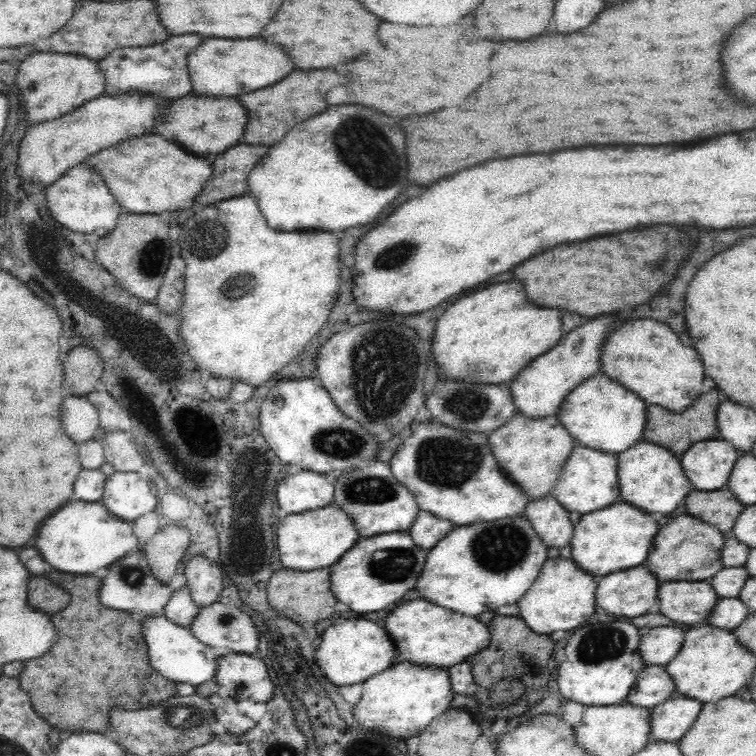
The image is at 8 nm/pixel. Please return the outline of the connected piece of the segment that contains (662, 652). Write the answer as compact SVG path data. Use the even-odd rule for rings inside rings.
M652 627L643 631L638 651L646 665L665 665L678 654L684 642L685 627Z

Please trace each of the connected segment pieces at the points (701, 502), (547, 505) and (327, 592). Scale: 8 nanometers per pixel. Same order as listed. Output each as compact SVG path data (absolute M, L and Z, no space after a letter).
M728 488L713 492L693 490L684 503L689 515L710 523L726 535L730 535L736 518L745 507Z
M552 494L540 500L532 500L526 506L523 516L532 523L534 531L548 548L556 546L560 549L570 544L574 524L570 521L569 512Z
M322 568L320 570L310 570L301 572L300 570L278 570L272 580L266 586L266 599L270 608L281 616L302 624L313 625L320 620L326 620L334 614L334 606L339 606L336 595L330 589L331 569Z

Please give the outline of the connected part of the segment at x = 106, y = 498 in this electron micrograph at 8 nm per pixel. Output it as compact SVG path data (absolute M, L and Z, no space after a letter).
M117 472L108 476L100 503L110 513L129 523L157 506L156 491L137 472Z

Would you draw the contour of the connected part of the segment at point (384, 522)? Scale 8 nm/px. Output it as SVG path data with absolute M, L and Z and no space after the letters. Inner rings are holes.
M378 460L344 472L334 483L333 503L352 517L360 540L379 534L406 533L419 512L408 488L394 478L388 463Z

